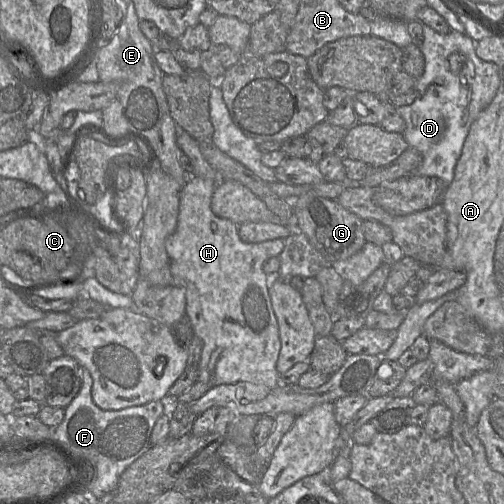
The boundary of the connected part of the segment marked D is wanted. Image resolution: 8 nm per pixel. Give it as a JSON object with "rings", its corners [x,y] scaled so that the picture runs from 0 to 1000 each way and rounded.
{"rings":[[[837,48],[837,56],[841,71],[831,93],[841,111],[841,141],[823,159],[827,192],[813,208],[788,212],[788,222],[804,240],[798,266],[806,282],[837,310],[833,327],[817,345],[869,353],[887,371],[899,357],[903,329],[931,254],[980,196],[992,169],[992,155],[986,129],[946,111],[938,79],[925,65],[895,60],[887,67],[873,67],[843,48]]]}

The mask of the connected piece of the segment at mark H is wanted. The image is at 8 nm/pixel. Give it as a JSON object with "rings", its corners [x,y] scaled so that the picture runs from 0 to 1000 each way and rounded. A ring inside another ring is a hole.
{"rings":[[[375,349],[355,383],[349,456],[327,480],[343,567],[367,577],[369,625],[385,667],[401,677],[393,754],[421,766],[496,758],[544,770],[556,764],[548,722],[558,681],[532,579],[540,550],[522,538],[522,524],[534,512],[556,506],[565,474],[484,482],[474,470],[472,448],[456,437],[431,431],[419,417],[419,393],[431,369],[425,357]]]}

